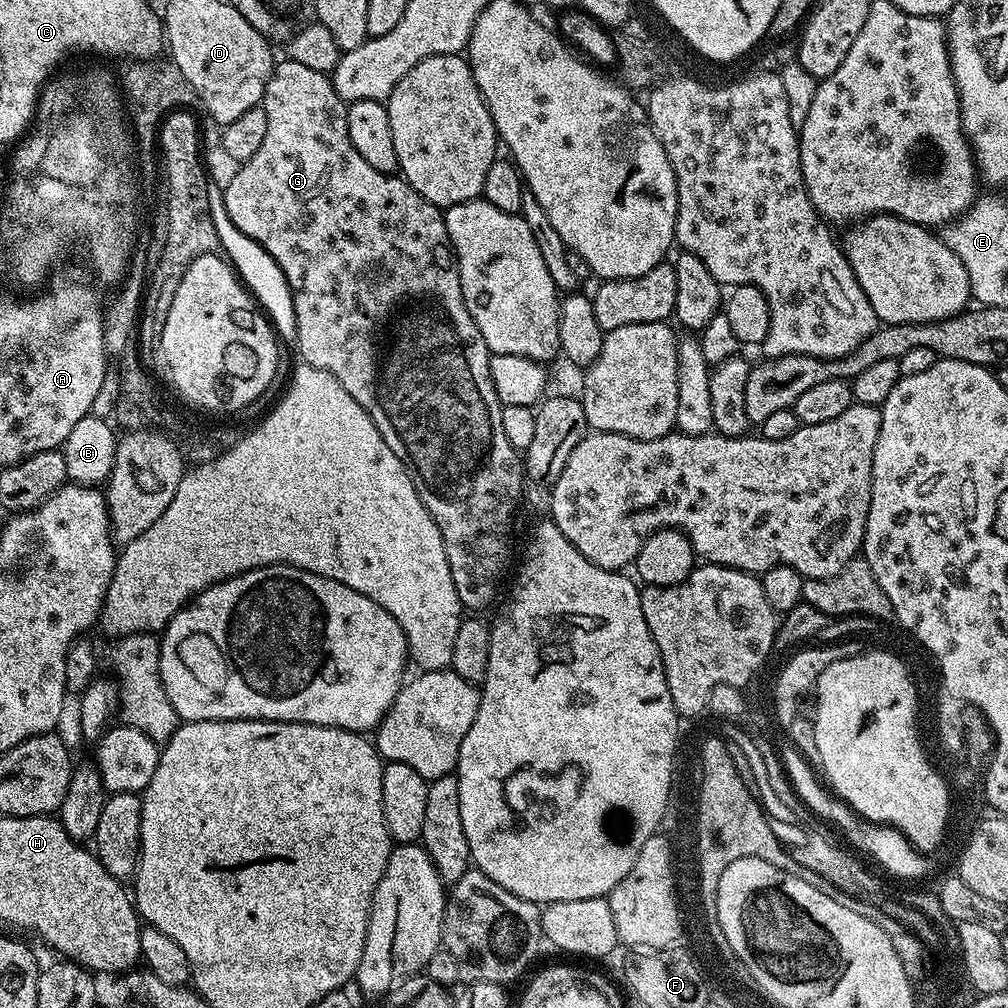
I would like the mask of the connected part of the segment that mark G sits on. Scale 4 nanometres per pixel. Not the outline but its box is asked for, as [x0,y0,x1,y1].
[223,58,526,609]

